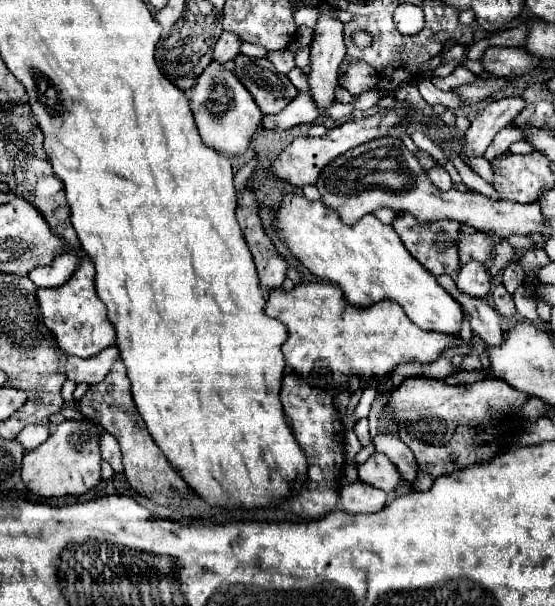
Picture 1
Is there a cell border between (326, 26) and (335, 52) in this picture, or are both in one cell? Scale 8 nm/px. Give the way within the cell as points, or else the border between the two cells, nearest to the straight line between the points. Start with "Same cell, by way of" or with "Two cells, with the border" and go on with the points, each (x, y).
Same cell, by way of (336, 51)

